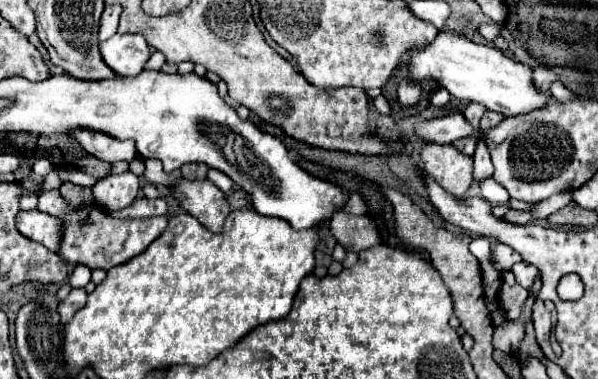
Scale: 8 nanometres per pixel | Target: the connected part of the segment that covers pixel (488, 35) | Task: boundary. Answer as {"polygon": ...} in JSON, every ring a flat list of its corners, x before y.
{"polygon":[[486,23,486,25,480,25,478,29,480,29,482,37,484,37,488,43,494,43,494,39,502,33,502,25,498,25,498,23]]}

